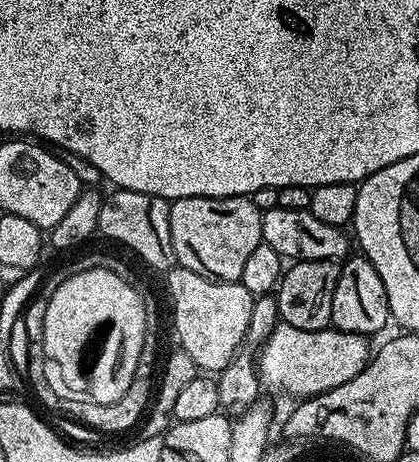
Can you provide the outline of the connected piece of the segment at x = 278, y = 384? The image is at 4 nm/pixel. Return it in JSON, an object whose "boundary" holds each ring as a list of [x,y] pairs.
{"boundary":[[[279,324],[257,354],[258,376],[260,383],[271,390],[284,390],[292,394],[295,400],[312,398],[315,394],[324,394],[337,388],[366,368],[369,361],[368,339],[362,334],[350,334],[334,328],[326,330],[302,330],[286,324]]]}

